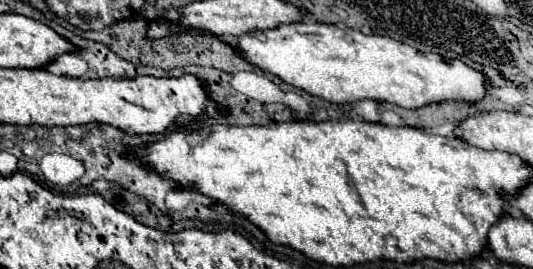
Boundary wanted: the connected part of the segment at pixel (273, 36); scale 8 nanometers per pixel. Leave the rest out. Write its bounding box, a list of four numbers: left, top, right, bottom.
[236,21,490,109]

